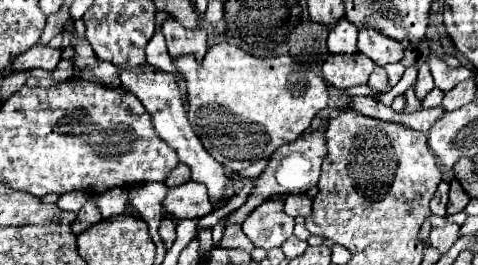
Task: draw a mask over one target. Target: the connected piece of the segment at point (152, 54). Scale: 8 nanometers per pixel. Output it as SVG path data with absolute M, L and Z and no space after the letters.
M161 30L155 32L155 36L149 40L147 48L145 48L145 54L147 54L147 62L151 66L155 66L157 70L165 70L165 72L171 72L175 76L181 91L183 100L187 98L186 82L184 77L177 71L177 68L173 66L173 60L169 58L169 52L167 52L167 46L165 46L165 36Z

